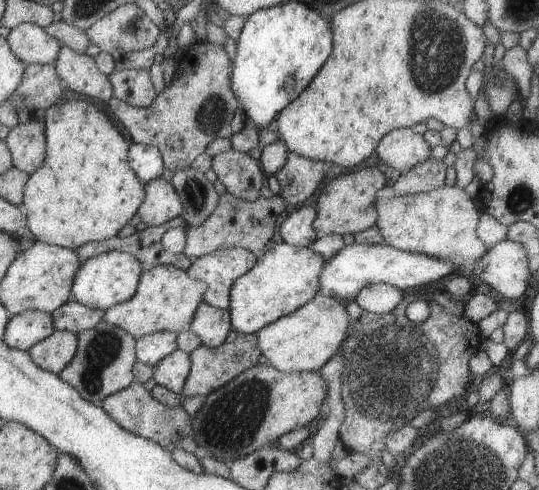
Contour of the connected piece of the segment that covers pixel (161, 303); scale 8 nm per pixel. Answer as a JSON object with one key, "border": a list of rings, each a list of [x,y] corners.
{"border":[[[156,265],[140,273],[132,298],[104,309],[102,320],[129,332],[135,339],[158,331],[178,334],[188,331],[195,308],[202,302],[205,282],[190,278],[187,271],[172,265]]]}

